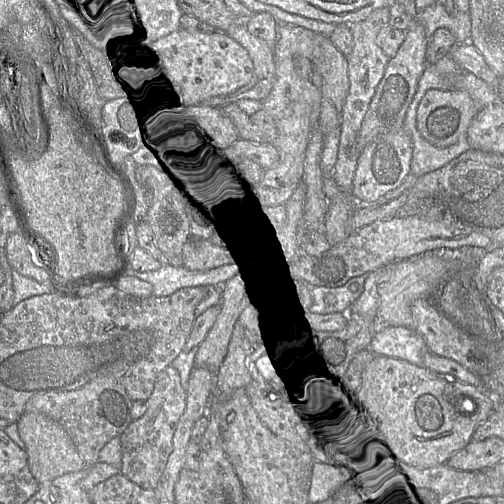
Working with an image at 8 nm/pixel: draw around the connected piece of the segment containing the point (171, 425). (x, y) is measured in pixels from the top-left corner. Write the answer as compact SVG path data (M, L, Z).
M171 363L158 375L145 414L133 420L120 435L122 448L121 473L143 488L156 489L173 451L174 434L186 409L186 404L186 388L182 385L179 371Z

